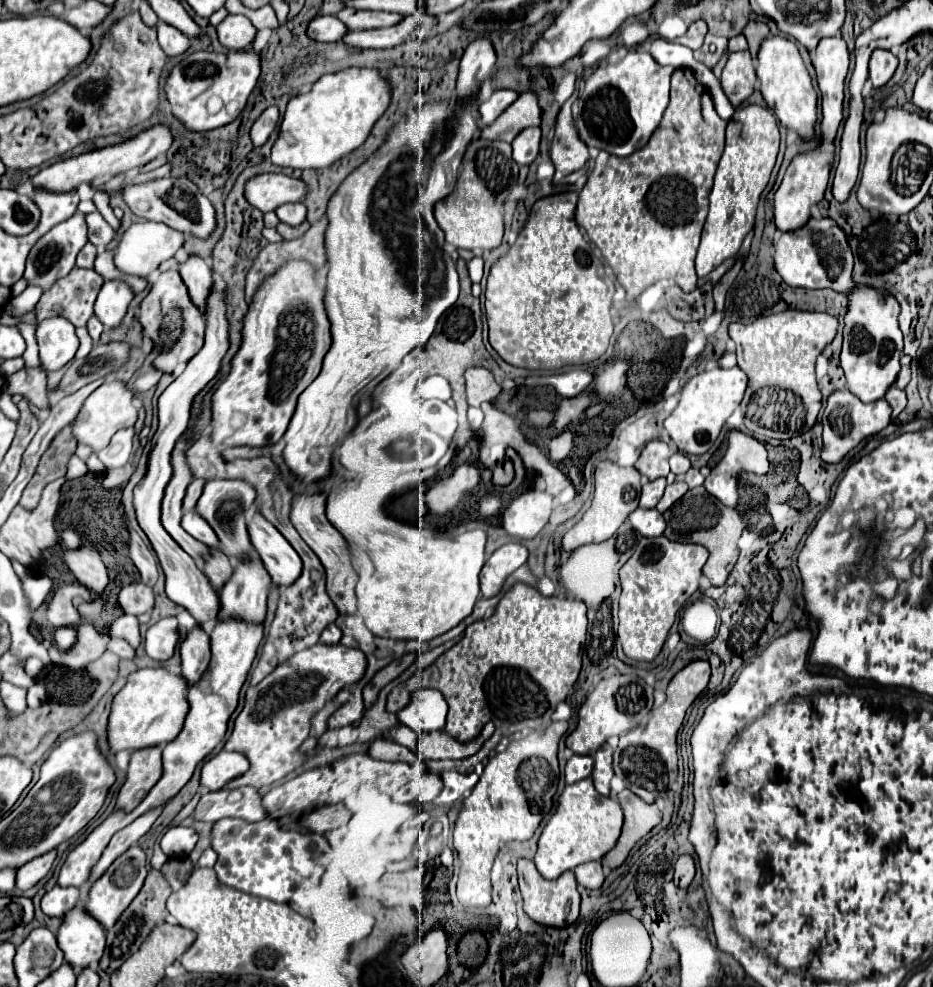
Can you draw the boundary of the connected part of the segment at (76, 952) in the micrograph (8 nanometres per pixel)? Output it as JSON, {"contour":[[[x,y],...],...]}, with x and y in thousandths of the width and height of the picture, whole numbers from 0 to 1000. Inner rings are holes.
{"contour":[[[78,920],[61,944],[63,960],[70,967],[70,975],[85,983],[102,979],[113,963],[113,942],[89,920]]]}

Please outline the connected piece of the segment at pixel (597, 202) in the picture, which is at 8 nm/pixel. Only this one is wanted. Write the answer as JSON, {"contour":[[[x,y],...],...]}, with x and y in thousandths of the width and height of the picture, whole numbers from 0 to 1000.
{"contour":[[[728,69],[719,79],[719,103],[693,148],[672,160],[642,154],[638,170],[621,197],[616,221],[620,230],[625,229],[629,235],[626,242],[636,245],[657,272],[661,286],[672,294],[674,306],[711,282],[723,284],[732,296],[743,296],[747,292],[745,257],[760,213],[764,178],[777,148],[777,128],[779,124],[768,118],[762,97],[747,83],[745,75],[736,69]]]}

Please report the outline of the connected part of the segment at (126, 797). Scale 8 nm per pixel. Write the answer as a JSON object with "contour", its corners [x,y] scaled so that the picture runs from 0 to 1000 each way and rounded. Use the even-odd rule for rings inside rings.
{"contour":[[[166,756],[166,758],[158,758],[158,760],[147,760],[140,764],[136,790],[130,796],[128,806],[125,806],[125,819],[140,823],[145,819],[145,804],[149,800],[160,802],[168,794],[168,790],[173,788],[173,782],[175,782],[173,760],[175,760],[175,756]]]}

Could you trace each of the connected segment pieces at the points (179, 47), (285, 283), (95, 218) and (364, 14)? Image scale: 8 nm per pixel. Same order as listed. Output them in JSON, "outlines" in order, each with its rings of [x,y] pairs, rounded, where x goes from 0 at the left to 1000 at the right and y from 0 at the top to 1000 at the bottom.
{"outlines":[[[[173,24],[168,28],[170,45],[179,57],[194,57],[203,51],[203,39],[181,24]]],[[[308,265],[271,300],[271,308],[263,320],[260,349],[248,367],[248,377],[230,393],[226,403],[228,426],[226,426],[226,444],[237,452],[282,452],[295,450],[308,436],[308,430],[314,421],[318,401],[340,383],[344,375],[346,361],[355,351],[353,324],[346,308],[346,292],[340,288],[340,278],[329,265]]],[[[98,215],[91,219],[91,225],[95,229],[95,245],[102,247],[108,255],[113,253],[113,249],[121,243],[123,233],[110,223],[110,219],[106,215]]],[[[368,8],[361,18],[370,22],[374,30],[400,30],[400,28],[413,28],[426,24],[432,16],[419,14],[419,12],[398,12],[398,10],[376,10]]]]}

